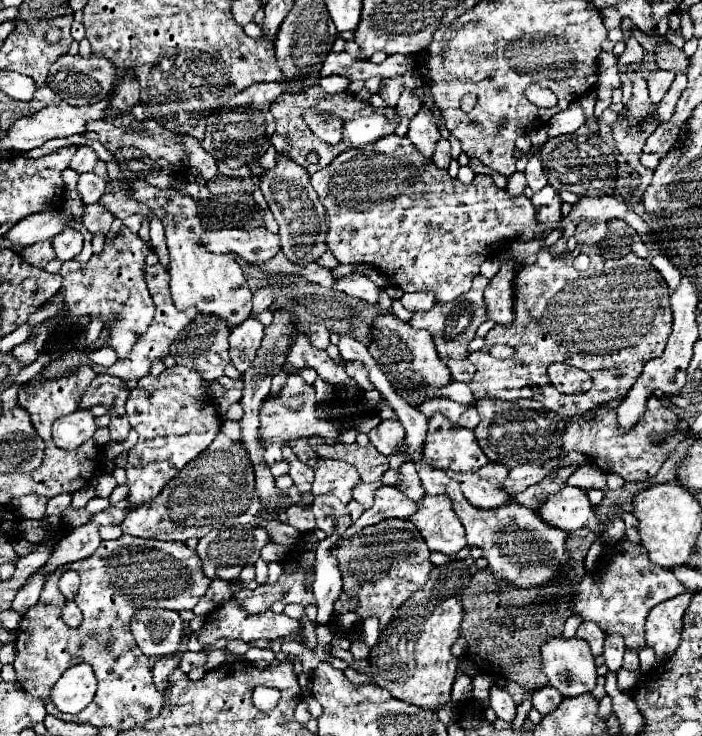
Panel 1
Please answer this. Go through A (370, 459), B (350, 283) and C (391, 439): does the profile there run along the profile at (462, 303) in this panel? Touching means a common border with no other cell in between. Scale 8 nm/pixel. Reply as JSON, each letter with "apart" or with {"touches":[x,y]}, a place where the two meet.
{"A":"apart","B":"apart","C":"apart"}

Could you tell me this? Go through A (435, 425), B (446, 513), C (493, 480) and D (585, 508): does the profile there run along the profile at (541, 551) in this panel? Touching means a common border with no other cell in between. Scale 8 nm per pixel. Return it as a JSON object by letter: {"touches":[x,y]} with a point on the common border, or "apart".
{"A":{"touches":[435,467]},"B":{"touches":[452,510]},"C":{"touches":[474,505]},"D":{"touches":[549,523]}}

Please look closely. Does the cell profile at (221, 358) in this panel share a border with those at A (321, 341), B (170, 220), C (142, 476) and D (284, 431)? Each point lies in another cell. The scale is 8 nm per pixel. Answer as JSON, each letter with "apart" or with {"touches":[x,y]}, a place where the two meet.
{"A":"apart","B":{"touches":[217,317]},"C":{"touches":[192,370]},"D":"apart"}

